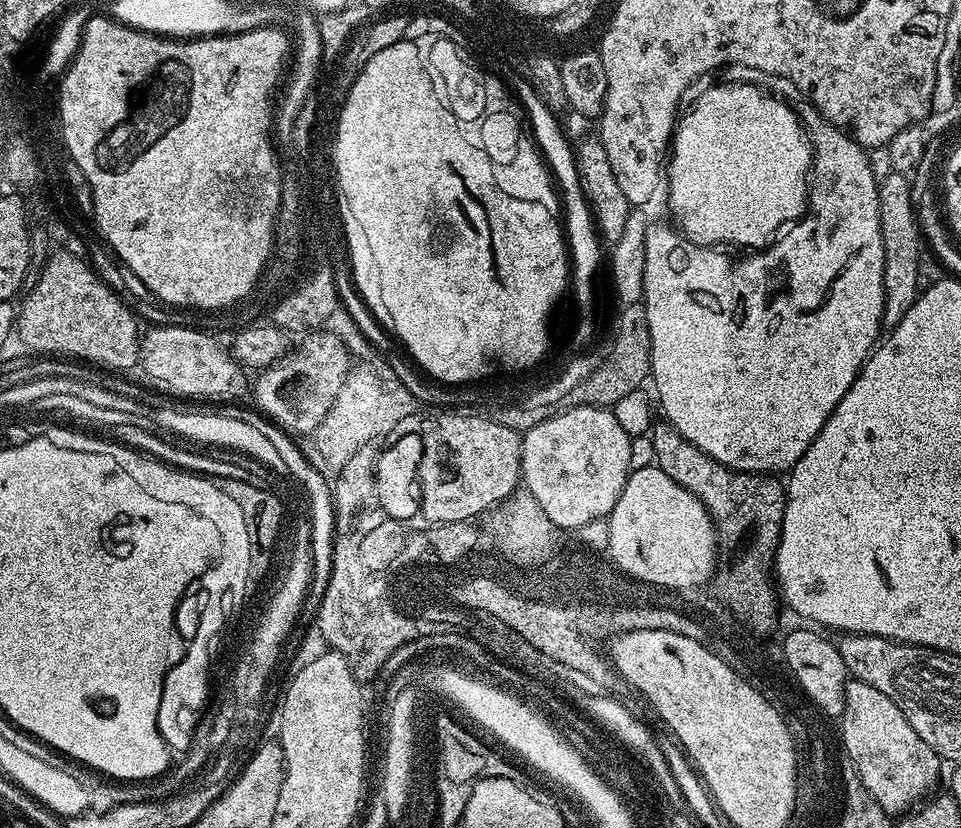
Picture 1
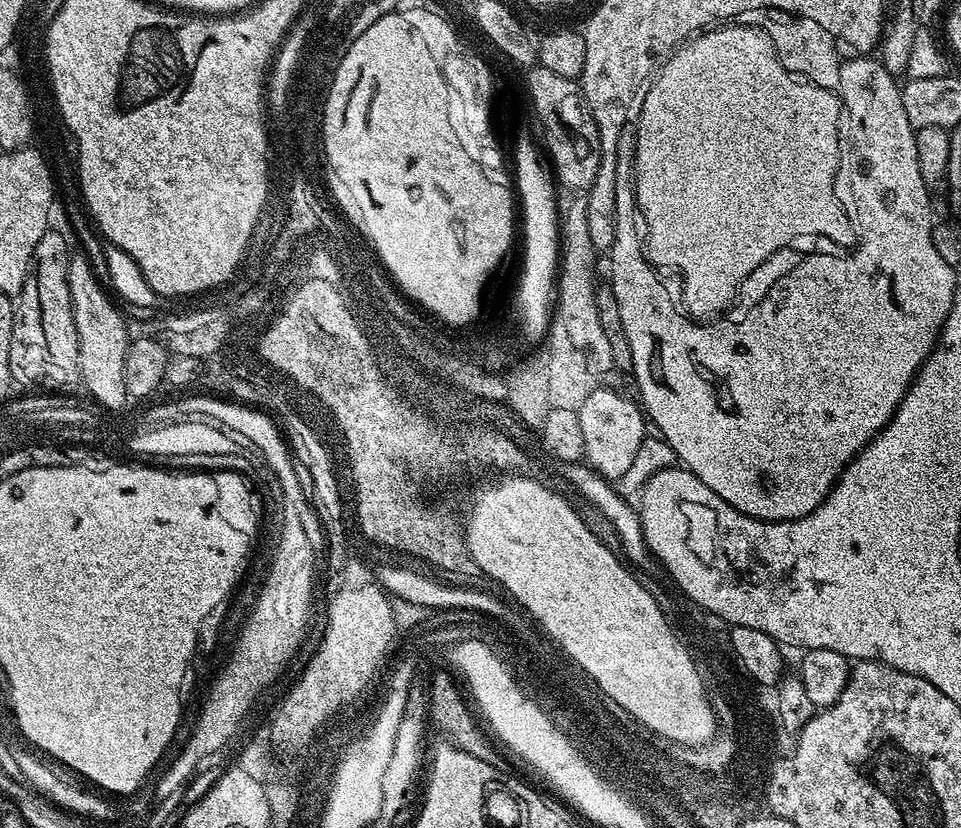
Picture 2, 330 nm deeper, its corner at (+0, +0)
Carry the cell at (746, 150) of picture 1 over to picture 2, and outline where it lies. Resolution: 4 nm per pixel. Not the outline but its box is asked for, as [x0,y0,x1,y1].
[635,22,858,318]

